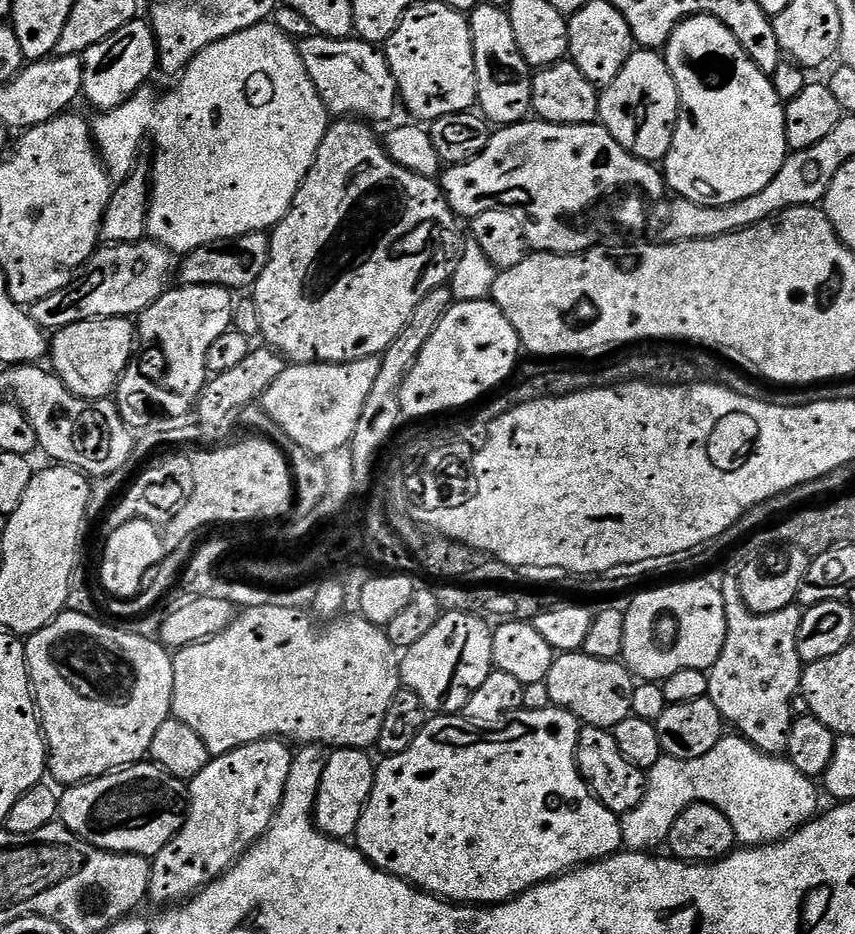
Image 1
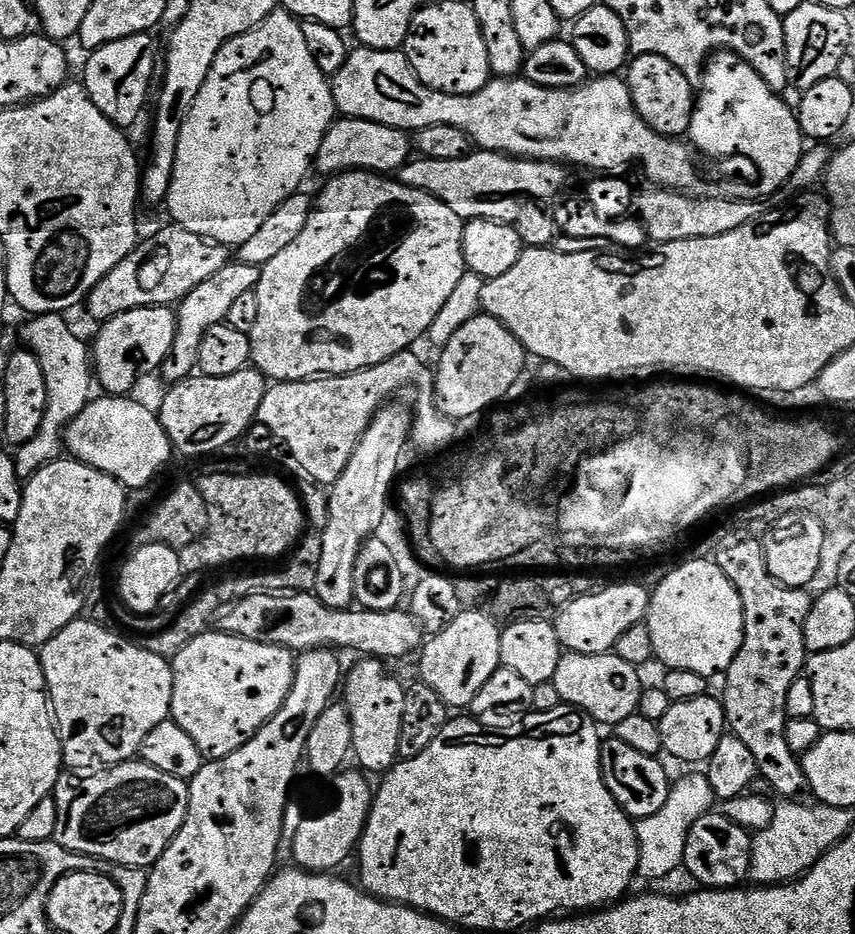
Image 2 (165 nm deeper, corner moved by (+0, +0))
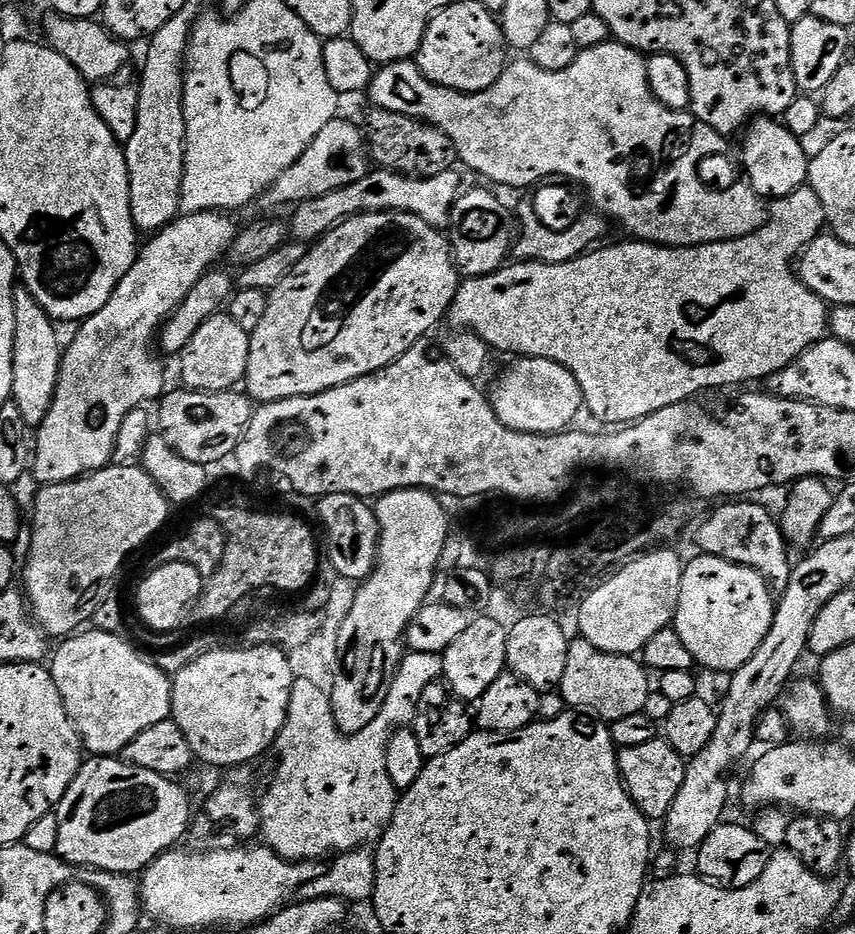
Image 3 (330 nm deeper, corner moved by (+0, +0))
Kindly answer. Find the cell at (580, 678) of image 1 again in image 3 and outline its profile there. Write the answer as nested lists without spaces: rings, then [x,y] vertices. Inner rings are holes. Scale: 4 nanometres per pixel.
[[[576,638],[568,645],[566,670],[558,691],[569,709],[591,712],[593,716],[611,722],[618,718],[630,718],[630,714],[644,710],[650,691],[647,675],[649,673],[635,655],[604,653],[590,642]]]

